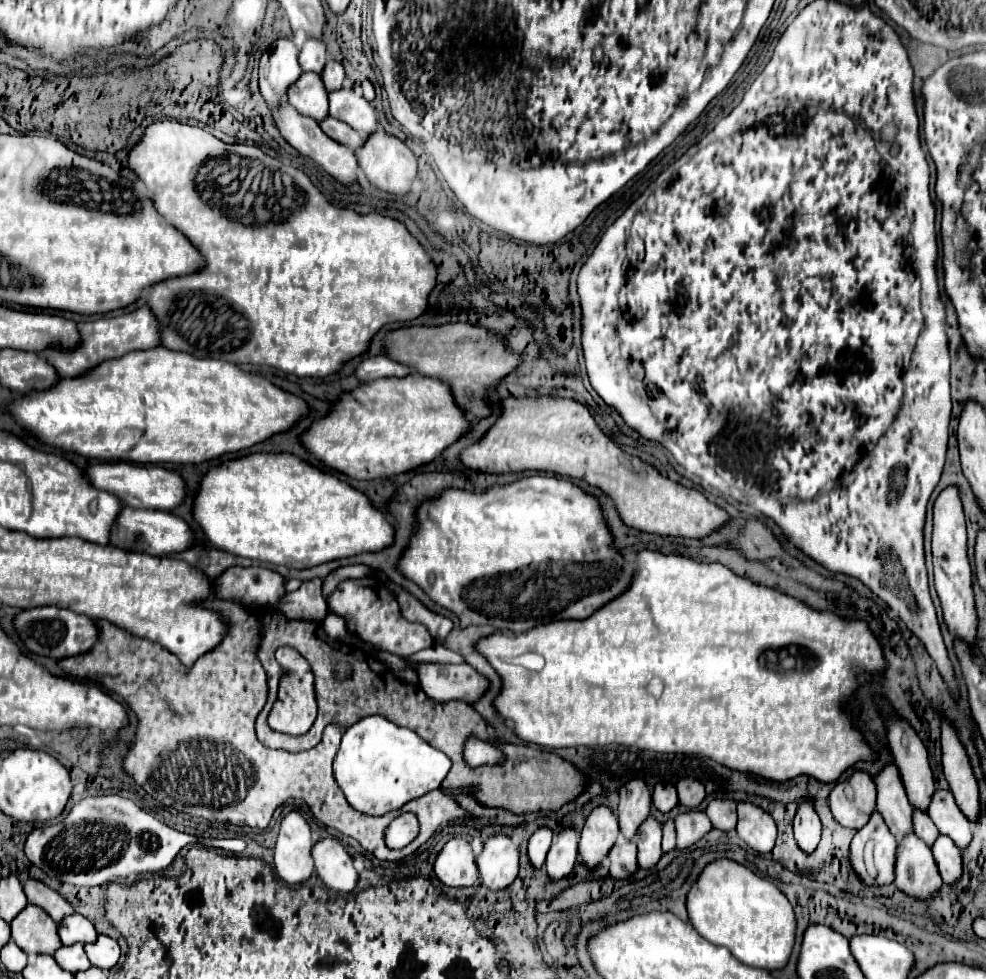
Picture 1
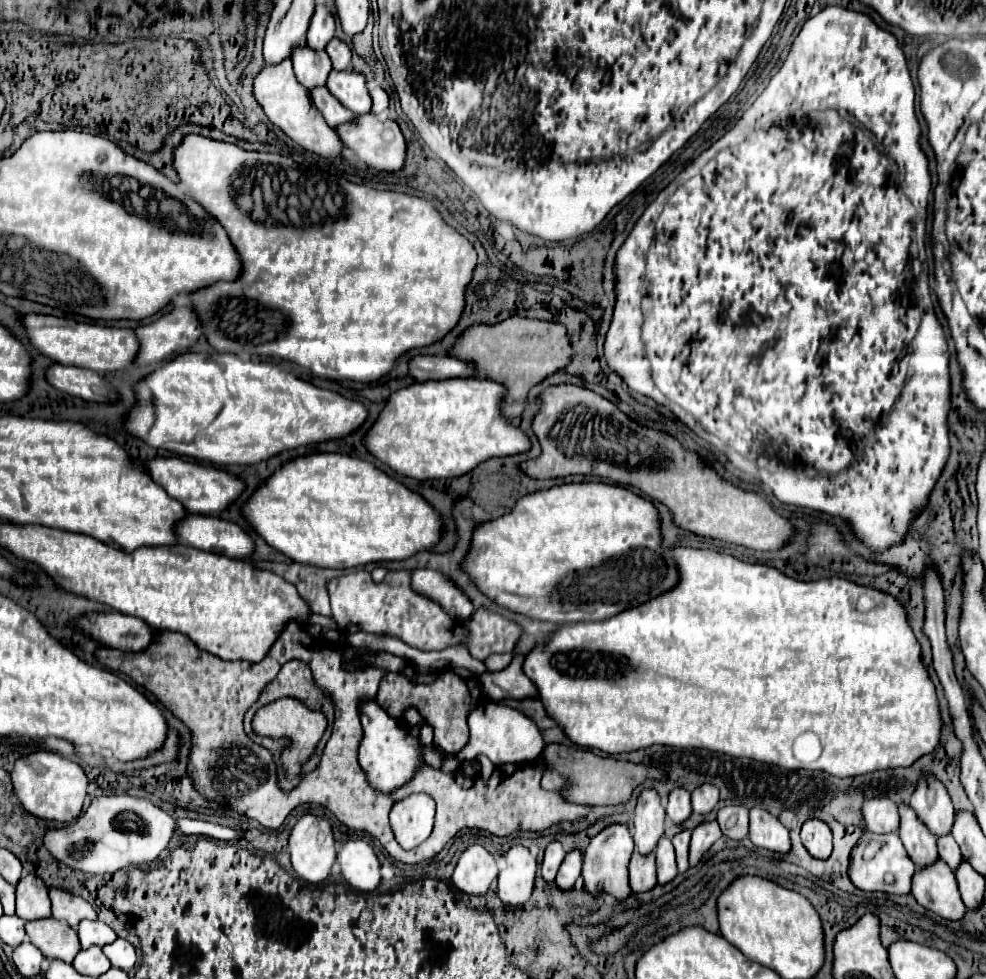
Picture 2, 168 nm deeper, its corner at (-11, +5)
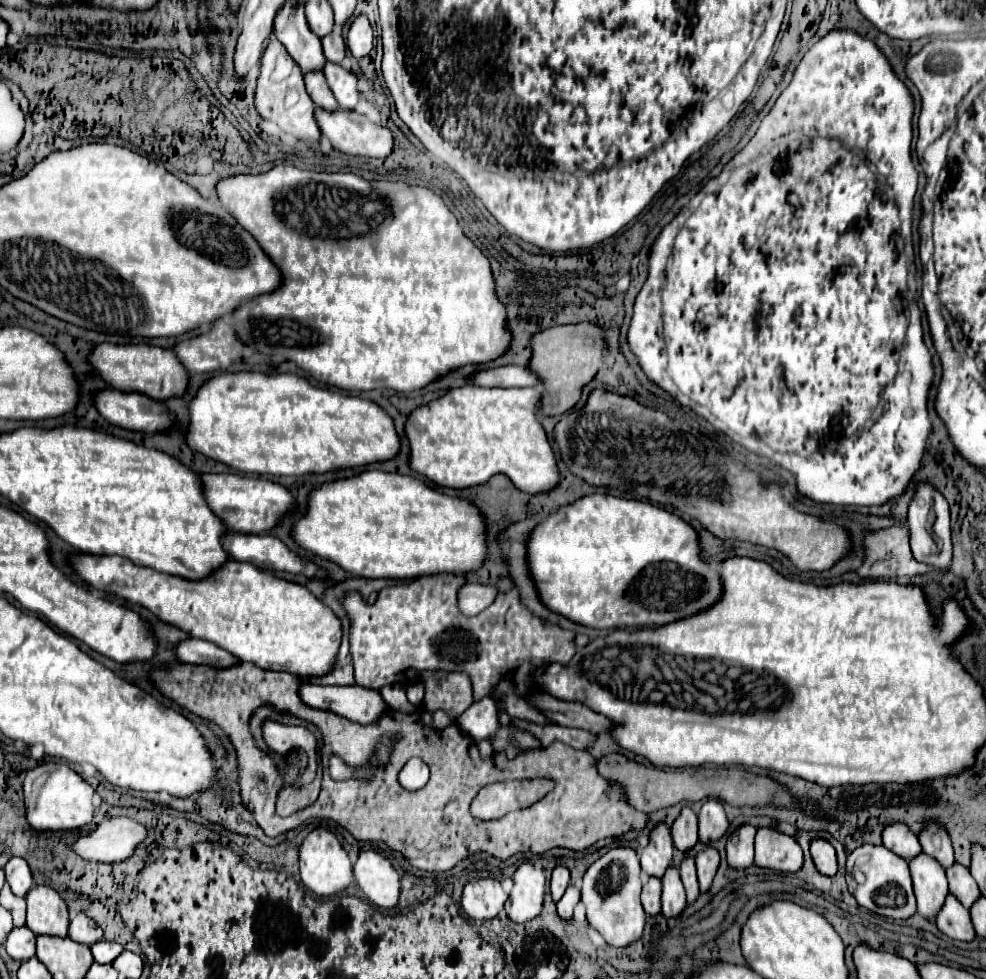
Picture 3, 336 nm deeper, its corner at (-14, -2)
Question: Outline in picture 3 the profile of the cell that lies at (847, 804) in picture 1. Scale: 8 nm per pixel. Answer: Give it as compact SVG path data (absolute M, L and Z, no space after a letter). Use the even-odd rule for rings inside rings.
M894 823L884 829L884 847L888 847L892 853L900 855L902 859L910 861L922 853L918 837L904 825L904 823Z

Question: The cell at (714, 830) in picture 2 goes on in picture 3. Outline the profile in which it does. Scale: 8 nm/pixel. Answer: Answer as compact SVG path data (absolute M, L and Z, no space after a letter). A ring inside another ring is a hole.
M706 847L706 851L696 855L696 869L698 869L698 883L700 883L700 893L708 893L712 879L718 871L720 865L720 855L714 847Z

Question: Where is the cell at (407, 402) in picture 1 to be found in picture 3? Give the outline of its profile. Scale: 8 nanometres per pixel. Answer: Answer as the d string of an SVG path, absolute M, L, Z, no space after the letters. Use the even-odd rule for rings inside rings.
M460 387L418 407L406 421L410 439L410 467L448 489L486 483L492 475L506 475L516 489L538 495L558 487L556 455L540 423L540 389Z

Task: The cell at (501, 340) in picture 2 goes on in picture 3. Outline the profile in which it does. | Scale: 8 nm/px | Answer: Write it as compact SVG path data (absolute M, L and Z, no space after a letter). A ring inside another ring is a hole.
M576 323L576 325L556 325L542 333L536 333L532 339L534 355L530 369L542 377L542 413L544 415L562 415L572 409L582 393L582 387L588 385L608 353L608 343L604 331L596 323Z

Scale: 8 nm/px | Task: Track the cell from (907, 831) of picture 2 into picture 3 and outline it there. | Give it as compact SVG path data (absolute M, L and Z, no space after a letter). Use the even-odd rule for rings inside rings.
M920 853L910 863L910 873L914 881L914 895L918 903L918 913L934 921L936 913L942 909L946 895L948 895L948 881L946 873L940 865L936 865L936 859Z

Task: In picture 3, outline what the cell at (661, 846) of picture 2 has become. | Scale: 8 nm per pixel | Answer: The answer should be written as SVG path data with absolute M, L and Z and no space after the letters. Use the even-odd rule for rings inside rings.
M670 867L662 879L662 913L664 917L678 917L686 909L684 885L680 881L678 869Z

